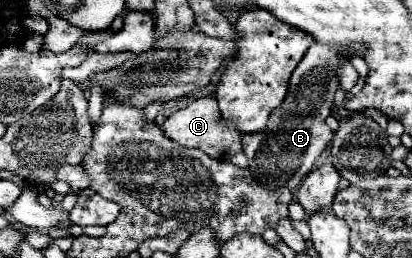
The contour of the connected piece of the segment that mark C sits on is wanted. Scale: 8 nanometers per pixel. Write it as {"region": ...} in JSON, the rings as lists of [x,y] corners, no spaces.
{"region":[[[211,95],[195,99],[185,109],[179,109],[177,113],[169,115],[159,125],[159,129],[163,131],[163,135],[167,139],[181,143],[183,147],[201,149],[203,153],[207,153],[213,159],[225,159],[229,163],[235,163],[237,167],[247,167],[245,153],[241,151],[241,133],[233,131],[233,127],[229,127],[227,123],[221,123],[221,115],[217,115],[217,99],[213,99]]]}

